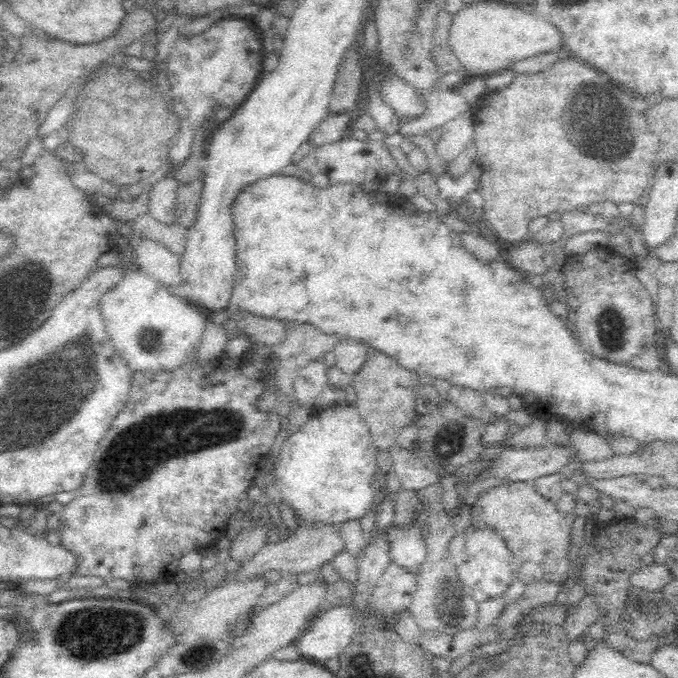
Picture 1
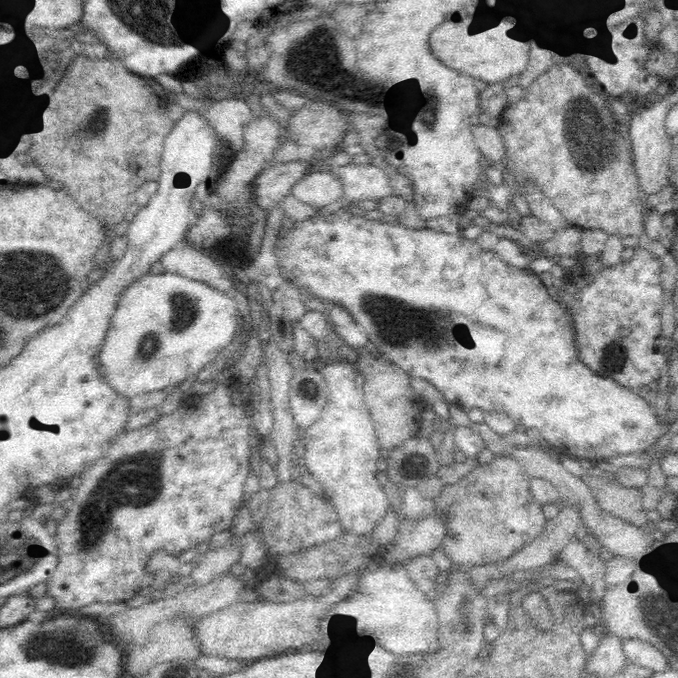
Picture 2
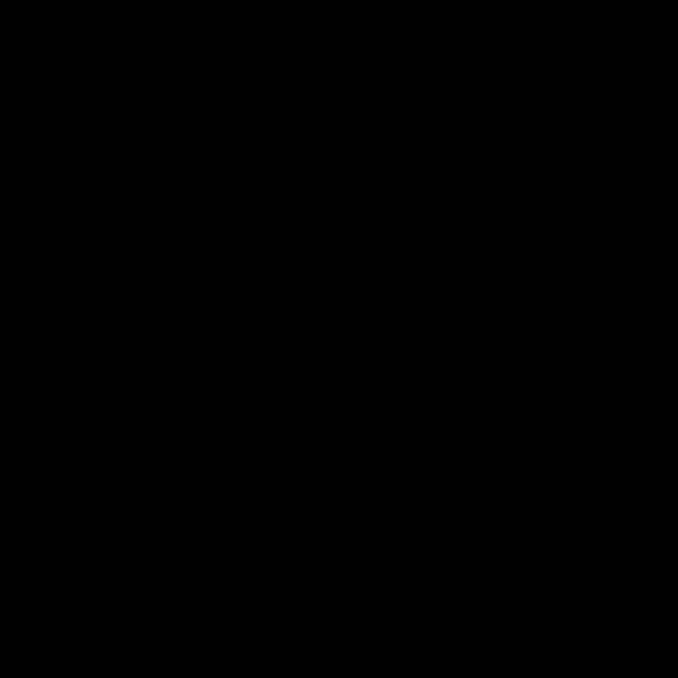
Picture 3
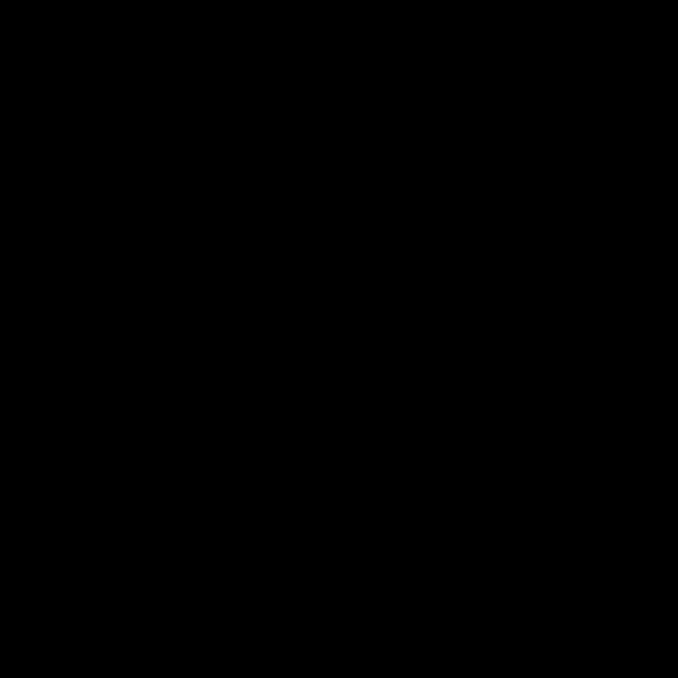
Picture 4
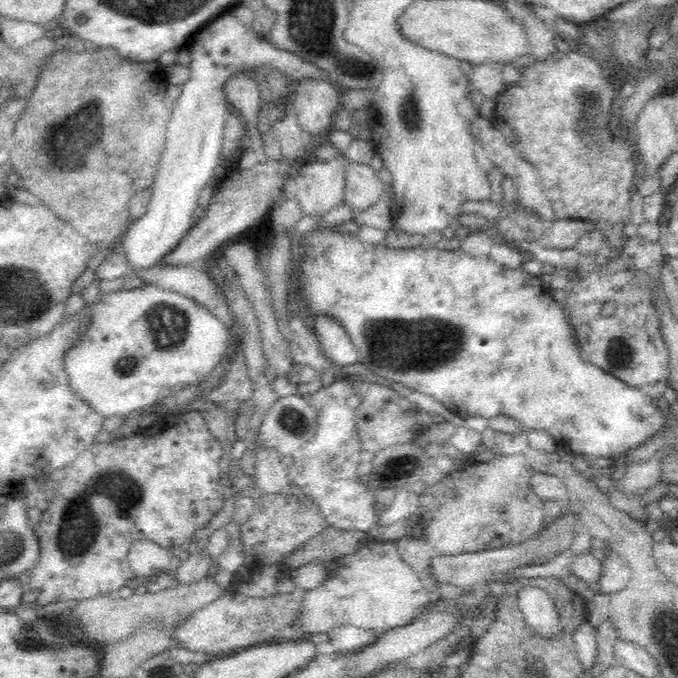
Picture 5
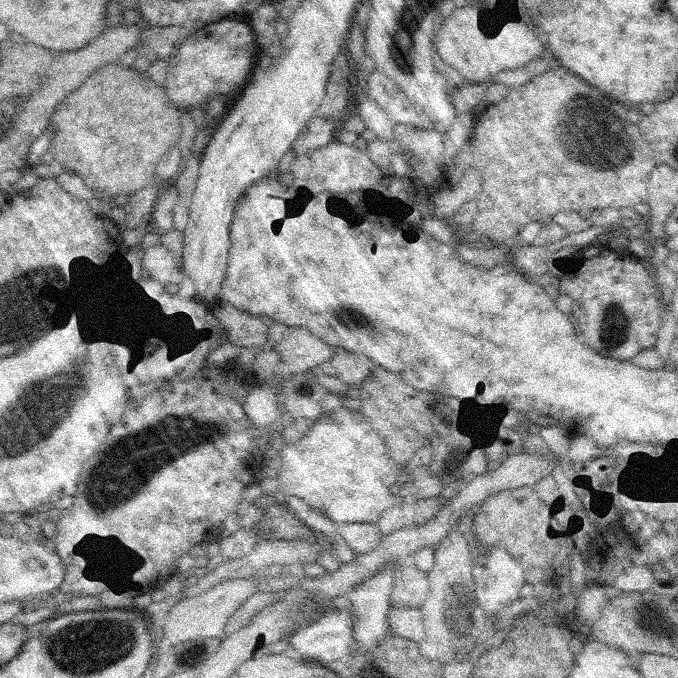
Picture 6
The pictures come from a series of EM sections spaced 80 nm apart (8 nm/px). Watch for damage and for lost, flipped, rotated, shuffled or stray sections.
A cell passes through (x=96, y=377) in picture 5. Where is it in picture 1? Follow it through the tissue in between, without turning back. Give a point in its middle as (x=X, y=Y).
(x=152, y=331)

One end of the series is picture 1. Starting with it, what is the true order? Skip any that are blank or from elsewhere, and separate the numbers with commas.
1, 6, 2, 5

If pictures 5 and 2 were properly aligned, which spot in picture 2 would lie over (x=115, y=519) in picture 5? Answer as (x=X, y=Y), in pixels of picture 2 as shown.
(x=129, y=522)

